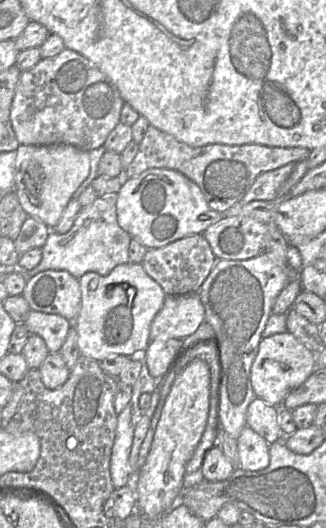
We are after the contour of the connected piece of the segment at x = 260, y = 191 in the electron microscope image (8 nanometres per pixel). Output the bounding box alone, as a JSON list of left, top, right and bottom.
[240,162,296,202]

